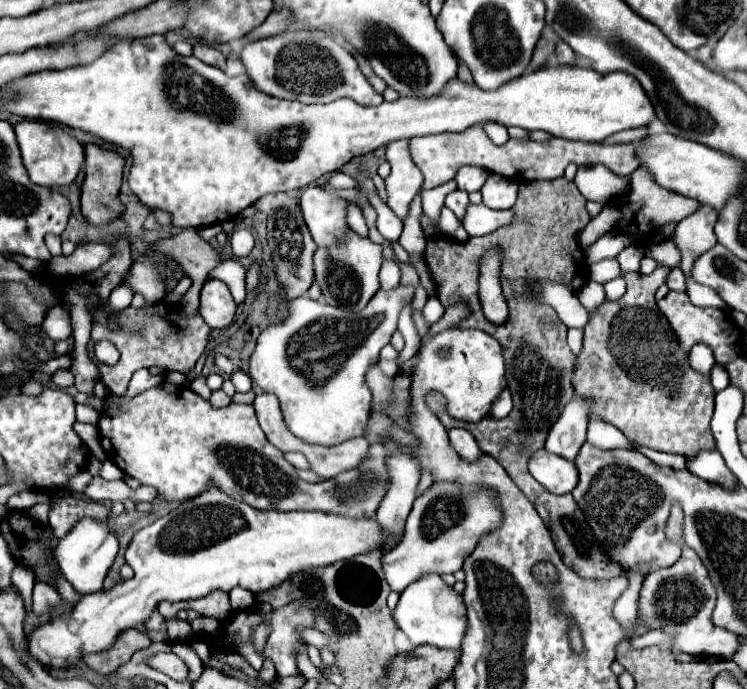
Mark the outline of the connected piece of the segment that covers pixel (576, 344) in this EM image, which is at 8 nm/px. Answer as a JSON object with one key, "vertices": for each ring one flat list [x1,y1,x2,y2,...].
{"vertices":[[568,329,568,345,574,355,578,355,582,349,582,337,584,337,582,329]]}

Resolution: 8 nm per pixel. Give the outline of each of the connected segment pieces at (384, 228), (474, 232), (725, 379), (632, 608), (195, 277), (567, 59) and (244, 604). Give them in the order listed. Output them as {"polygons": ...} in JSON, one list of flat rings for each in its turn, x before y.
{"polygons":[[[370,195,370,205,376,209,378,213,378,221,376,221,376,227,380,231,380,235,388,241,398,241,403,230,403,223,394,213,388,209,388,205,378,197,378,195]],[[470,205,464,217,464,229,470,237,482,237,494,233,500,227,506,227,516,221,516,215,510,211,494,211,486,205]],[[714,363,714,367,712,367,710,377,712,377,712,387,714,387,714,391,722,391,722,389,726,389,726,387,730,385,728,371,724,371,724,369,722,369,720,365,716,365,716,363]],[[630,573,628,579,630,579,630,587,626,589,626,593,622,593,622,597,616,601,616,607,614,607,614,615,622,623,622,627,632,627,632,621,636,619,638,591,644,577,640,577,640,573]],[[186,229,172,239,164,239,154,249,182,265,184,275,192,279,192,287,188,289,180,305,186,311,196,311,200,301,200,289,208,279,210,269,214,269,222,261,222,255,210,243,200,241,196,229]],[[556,39,555,46,555,56,557,58,557,63,562,63,562,65,574,65,574,53,572,53,572,49,564,43,564,41,560,41,560,39]],[[236,587,236,589,232,589,228,595,230,595,230,603,232,603,232,609,234,609,234,611,242,611,242,609,254,607,254,593,250,593,250,591,246,591,246,589]]]}

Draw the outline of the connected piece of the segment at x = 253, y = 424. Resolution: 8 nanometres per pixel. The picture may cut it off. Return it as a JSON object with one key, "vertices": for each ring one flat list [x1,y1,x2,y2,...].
{"vertices":[[162,383,148,389,128,401,114,403,102,411,100,419,100,443,106,457,114,461,126,475,138,479,142,485,150,485,158,491,158,497,166,503,182,503,200,495,208,487,218,487,234,499,242,499,256,509,276,511,328,511,348,517,370,517,376,513,380,499,386,493,386,449,380,443,370,447,368,459,352,471,340,473,334,479,322,483,306,483,296,475,296,469,284,459,284,453,270,445,262,433,252,405,230,403,228,407,212,407,206,399,192,393,188,387,174,387]]}

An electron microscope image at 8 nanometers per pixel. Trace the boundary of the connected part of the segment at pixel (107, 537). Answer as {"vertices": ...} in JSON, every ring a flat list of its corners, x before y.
{"vertices":[[94,519,80,521,80,525,76,525,72,529,72,533,68,533,64,539,60,539,54,549,56,561,58,561,64,577,72,583,72,587,78,595,88,595,88,593,102,589,102,581,104,581,110,565,114,563,116,553,118,553,118,539,112,531,112,525,98,523]]}

